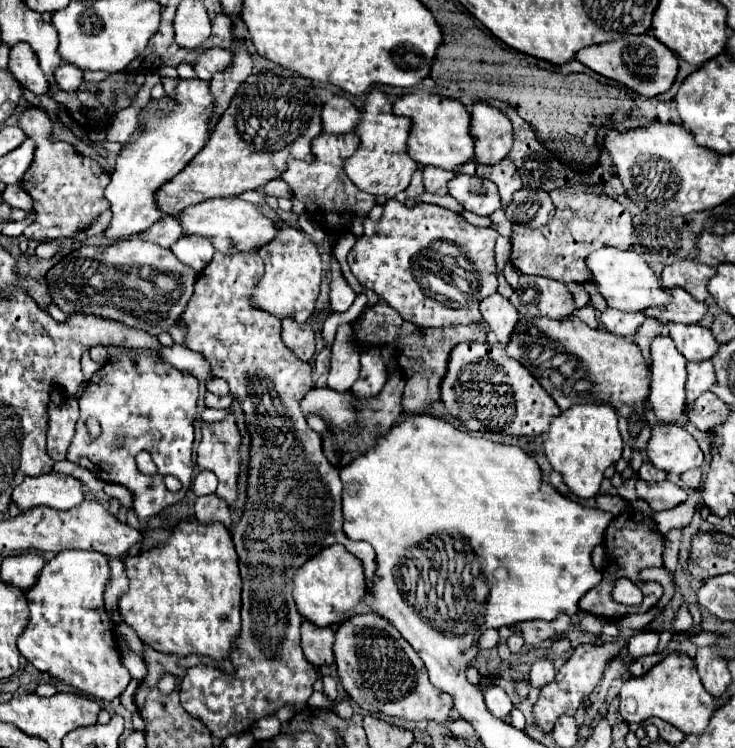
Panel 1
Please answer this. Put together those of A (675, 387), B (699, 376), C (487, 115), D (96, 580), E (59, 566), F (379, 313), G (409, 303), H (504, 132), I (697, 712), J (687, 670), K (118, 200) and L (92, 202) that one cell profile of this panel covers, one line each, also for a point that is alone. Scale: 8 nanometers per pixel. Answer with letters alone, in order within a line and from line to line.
A
B
C H
D E
F
G
I J
K
L

